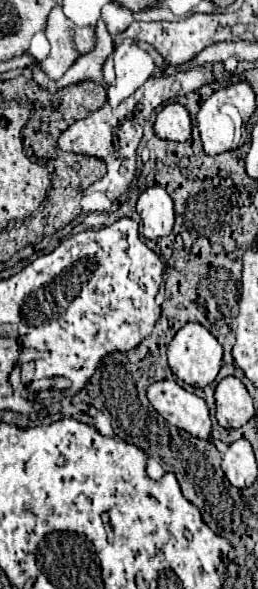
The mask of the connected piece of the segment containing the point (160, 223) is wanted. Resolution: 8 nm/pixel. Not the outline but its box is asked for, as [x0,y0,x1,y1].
[137,186,175,240]

